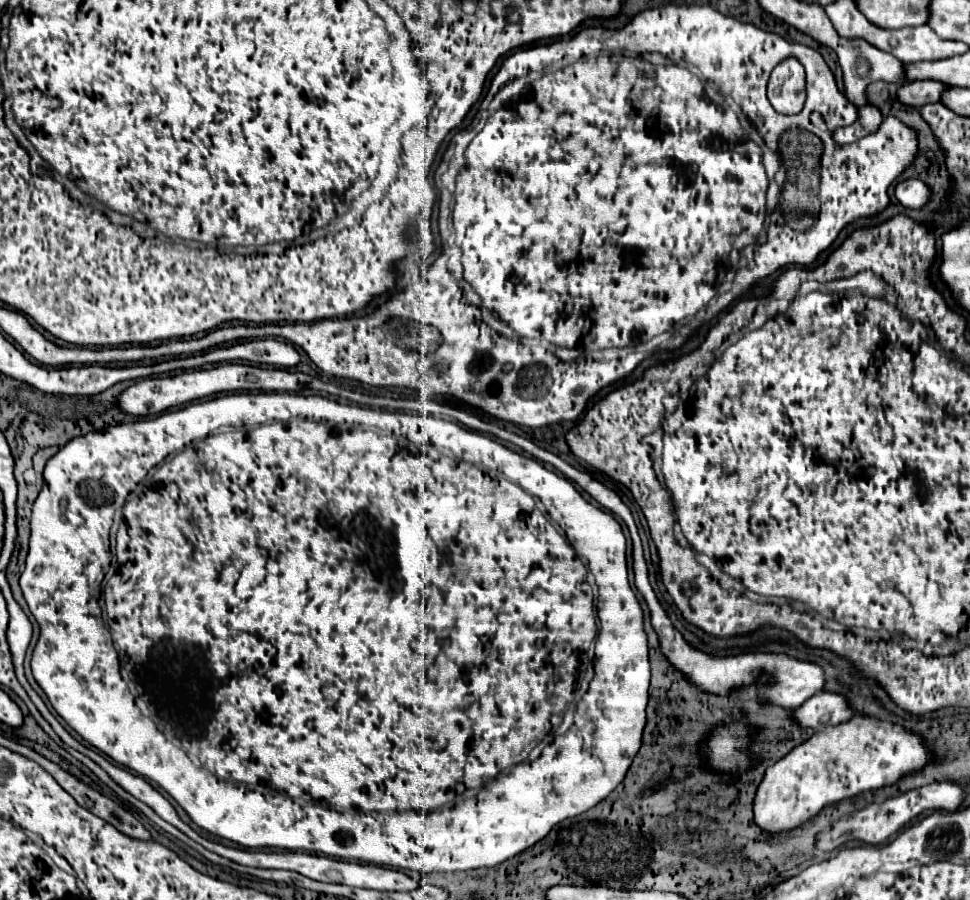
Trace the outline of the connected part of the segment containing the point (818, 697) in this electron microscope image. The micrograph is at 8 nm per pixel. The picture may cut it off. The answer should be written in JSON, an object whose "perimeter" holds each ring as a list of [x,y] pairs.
{"perimeter":[[[820,691],[814,697],[810,697],[806,703],[802,703],[794,717],[802,727],[810,729],[822,729],[822,725],[838,725],[842,721],[848,721],[854,717],[856,709],[848,701],[846,695]]]}

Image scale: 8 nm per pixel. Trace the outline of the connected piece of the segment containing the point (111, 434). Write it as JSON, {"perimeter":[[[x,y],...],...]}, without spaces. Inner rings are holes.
{"perimeter":[[[236,393],[204,403],[190,403],[158,417],[114,425],[106,431],[86,433],[84,437],[80,435],[68,441],[46,463],[44,481],[48,489],[40,491],[32,507],[30,551],[20,577],[24,599],[40,625],[40,639],[32,653],[32,675],[56,713],[80,737],[116,763],[158,783],[198,827],[212,835],[250,849],[274,847],[324,853],[340,859],[420,871],[422,875],[494,867],[544,839],[556,823],[592,809],[612,793],[640,749],[646,723],[650,661],[644,611],[628,583],[626,537],[622,527],[610,513],[590,505],[566,477],[490,441],[488,435],[438,417],[344,405],[320,395]],[[534,497],[544,503],[550,519],[566,537],[536,507]],[[114,503],[122,503],[124,521],[116,537],[120,569],[104,587],[110,625],[106,629],[98,600],[112,560],[109,531],[114,519]],[[576,553],[588,559],[588,567],[596,577],[600,631],[596,627],[595,596],[590,585],[584,583],[584,563]],[[594,639],[594,679],[576,705],[572,727],[564,735],[556,735],[540,751],[534,751],[556,731],[562,715],[572,705],[580,667],[590,665],[588,647]],[[112,641],[128,655],[144,693],[158,715],[166,719],[165,728],[174,728],[178,737],[180,733],[196,733],[194,709],[202,709],[202,719],[206,719],[204,739],[166,739],[154,721],[140,713],[120,675],[120,661]],[[170,675],[174,675],[174,681],[184,681],[184,691],[190,691],[192,709],[188,707],[188,699],[184,699],[184,691],[174,691]]]}

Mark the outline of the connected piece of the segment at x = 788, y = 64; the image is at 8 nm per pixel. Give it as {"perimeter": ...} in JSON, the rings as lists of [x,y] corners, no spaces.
{"perimeter":[[[796,57],[778,63],[768,81],[768,99],[782,114],[799,113],[806,99],[805,70]]]}

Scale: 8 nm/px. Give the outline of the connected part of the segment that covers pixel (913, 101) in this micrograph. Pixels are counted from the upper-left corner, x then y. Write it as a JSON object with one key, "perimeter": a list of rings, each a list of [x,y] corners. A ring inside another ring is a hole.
{"perimeter":[[[914,81],[914,83],[908,83],[904,87],[898,87],[898,99],[904,105],[924,107],[928,103],[940,103],[942,93],[948,89],[950,89],[948,85],[936,83],[936,81]]]}

